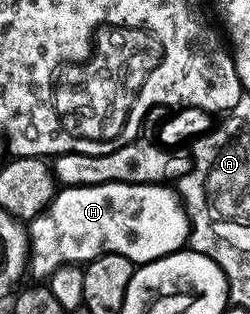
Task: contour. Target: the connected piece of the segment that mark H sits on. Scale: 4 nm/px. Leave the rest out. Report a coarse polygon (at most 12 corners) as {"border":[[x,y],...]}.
{"border":[[159,184],[60,187],[29,222],[29,272],[116,252],[180,251],[189,225]]}

